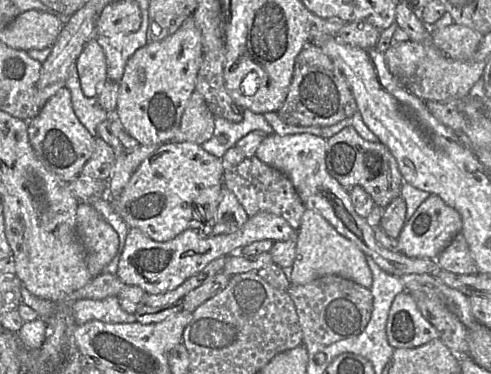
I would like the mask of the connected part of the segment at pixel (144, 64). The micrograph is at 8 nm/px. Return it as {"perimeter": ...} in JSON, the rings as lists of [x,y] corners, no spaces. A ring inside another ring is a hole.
{"perimeter":[[[190,16],[176,32],[145,44],[127,60],[119,81],[115,116],[123,129],[140,145],[161,145],[175,135],[187,102],[195,91],[202,48],[201,32]]]}

